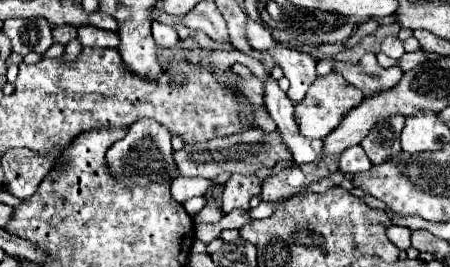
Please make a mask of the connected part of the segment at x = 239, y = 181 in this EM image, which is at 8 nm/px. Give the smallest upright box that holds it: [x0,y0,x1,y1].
[222,175,262,213]

